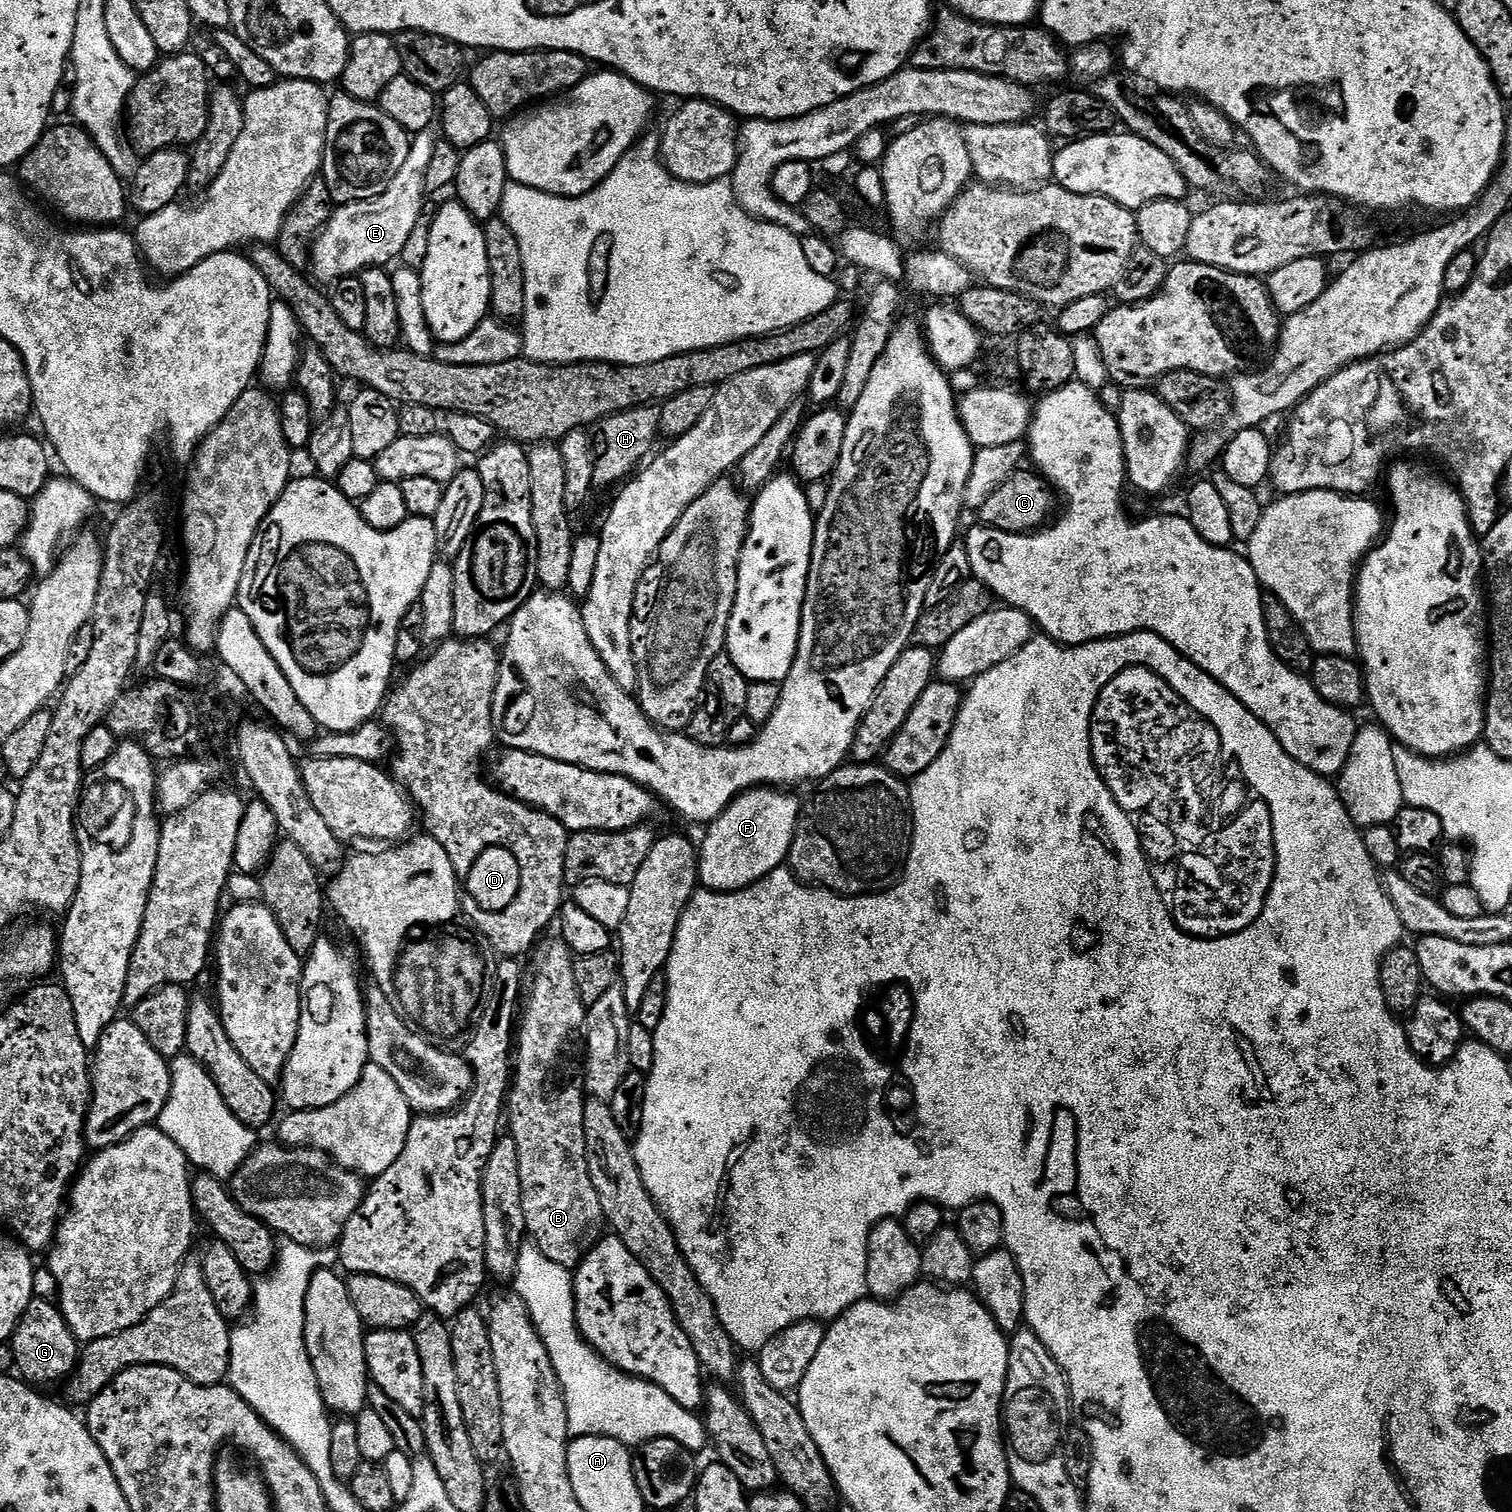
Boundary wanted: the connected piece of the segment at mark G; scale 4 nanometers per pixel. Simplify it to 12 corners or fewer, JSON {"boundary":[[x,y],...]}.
{"boundary":[[33,1299],[10,1347],[32,1386],[63,1381],[78,1341],[59,1307]]}

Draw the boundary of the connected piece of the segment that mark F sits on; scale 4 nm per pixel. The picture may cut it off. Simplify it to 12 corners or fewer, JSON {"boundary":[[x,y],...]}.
{"boundary":[[770,786],[707,827],[698,878],[740,892],[792,851],[802,804]]}

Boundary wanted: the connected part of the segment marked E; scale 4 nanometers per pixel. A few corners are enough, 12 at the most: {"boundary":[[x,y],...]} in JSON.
{"boundary":[[435,131],[413,135],[375,200],[333,211],[311,250],[317,280],[397,261],[426,201]]}

